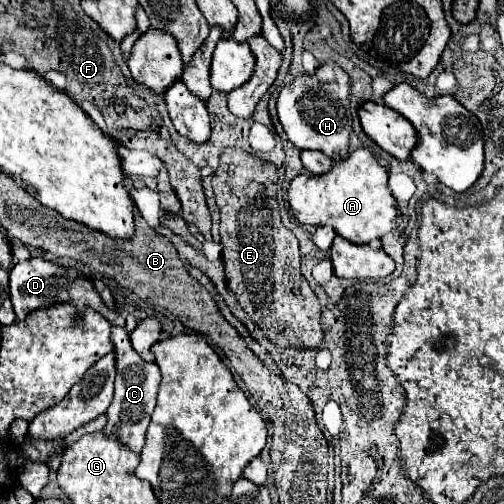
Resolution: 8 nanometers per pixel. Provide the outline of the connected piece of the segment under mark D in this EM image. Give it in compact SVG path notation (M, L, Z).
M30 259L30 261L20 261L12 267L10 271L10 299L12 299L12 307L18 319L24 319L30 311L38 309L38 307L48 307L48 303L74 303L74 307L78 309L86 309L92 307L94 311L102 313L112 325L120 325L124 327L124 317L120 313L108 311L100 299L100 295L94 291L92 283L82 277L76 269L68 269L68 267L60 267L56 263L44 261L44 259Z

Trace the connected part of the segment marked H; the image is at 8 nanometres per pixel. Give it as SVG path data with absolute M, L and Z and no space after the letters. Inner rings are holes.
M322 63L312 75L298 75L290 85L286 85L276 101L278 119L284 133L298 149L318 149L302 151L302 165L310 173L326 173L334 161L330 157L348 157L348 137L352 133L352 107L350 107L350 75L342 71L336 63Z

